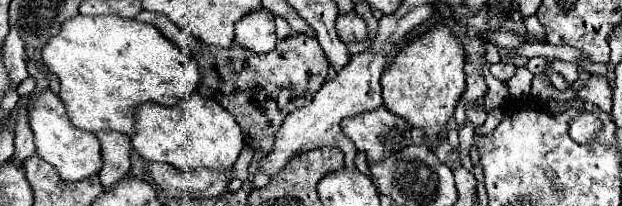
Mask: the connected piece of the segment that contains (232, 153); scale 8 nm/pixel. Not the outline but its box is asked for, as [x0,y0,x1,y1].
[130,91,244,171]

